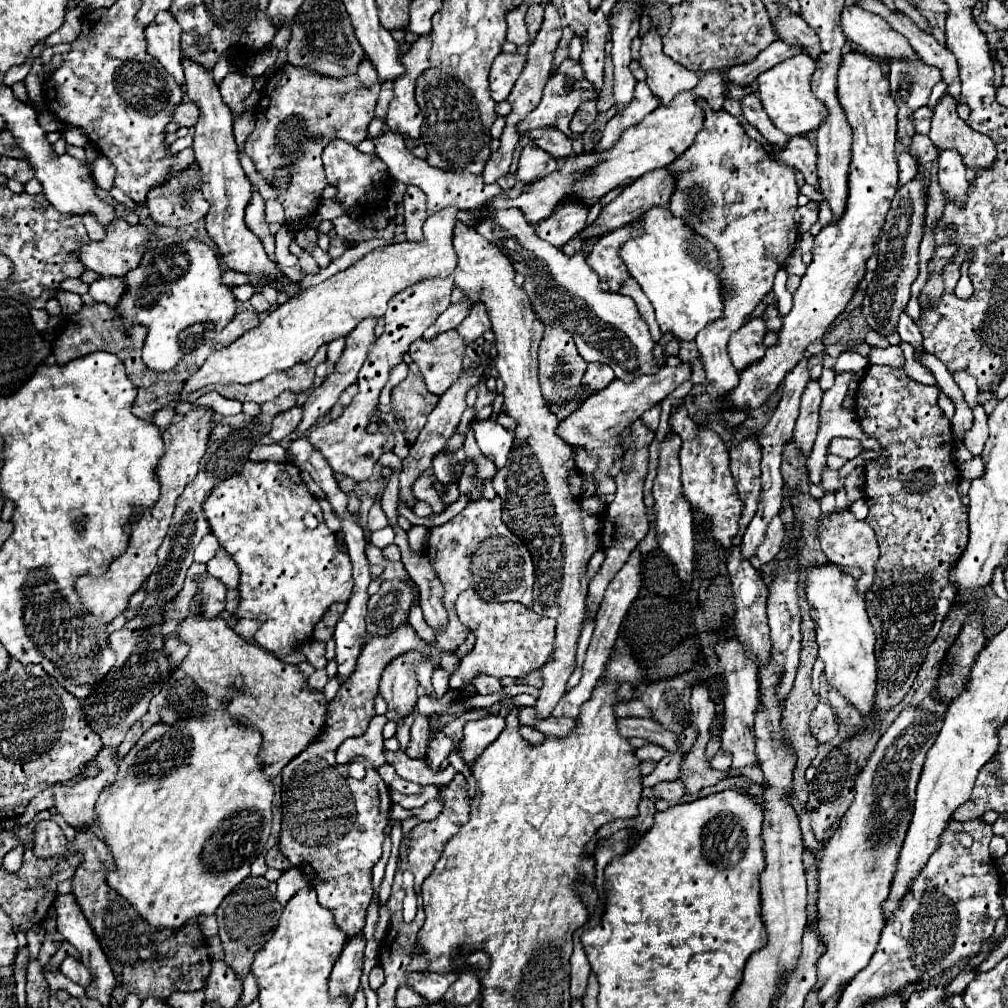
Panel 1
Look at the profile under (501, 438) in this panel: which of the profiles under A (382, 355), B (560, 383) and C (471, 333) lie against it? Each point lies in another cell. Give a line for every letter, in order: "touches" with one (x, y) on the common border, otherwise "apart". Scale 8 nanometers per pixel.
A: apart
B: apart
C: apart

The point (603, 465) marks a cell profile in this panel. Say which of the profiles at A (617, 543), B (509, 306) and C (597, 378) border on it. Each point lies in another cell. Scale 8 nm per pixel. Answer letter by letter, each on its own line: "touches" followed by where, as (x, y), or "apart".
A: touches (630, 426)
B: touches (561, 437)
C: touches (602, 389)

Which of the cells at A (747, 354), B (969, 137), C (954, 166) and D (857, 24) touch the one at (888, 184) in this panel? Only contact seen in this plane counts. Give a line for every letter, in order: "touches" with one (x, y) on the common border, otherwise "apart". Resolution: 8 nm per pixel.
A: touches (755, 361)
B: apart
C: apart
D: touches (876, 57)

